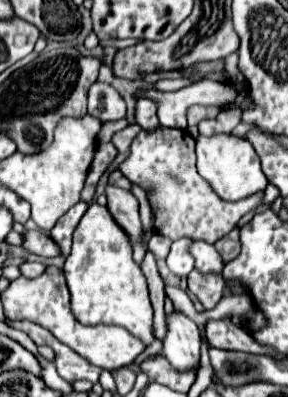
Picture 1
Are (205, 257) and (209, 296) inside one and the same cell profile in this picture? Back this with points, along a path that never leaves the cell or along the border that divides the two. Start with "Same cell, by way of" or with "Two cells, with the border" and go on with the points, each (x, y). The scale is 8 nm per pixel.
Two cells, with the border (194, 269), (196, 269), (198, 272), (201, 272), (202, 274), (214, 273), (223, 275)

